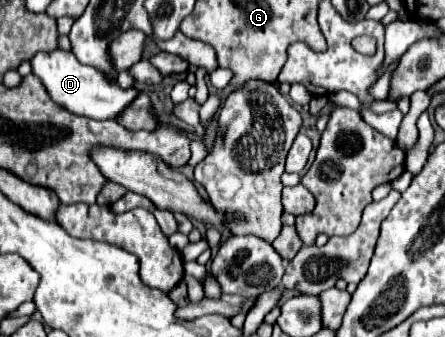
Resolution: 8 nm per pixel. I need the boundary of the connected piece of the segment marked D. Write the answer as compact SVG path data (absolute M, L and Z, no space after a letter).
M54 50L54 52L38 52L32 60L32 74L40 78L48 96L68 112L78 116L94 118L94 120L116 120L120 112L138 96L136 88L122 90L118 84L112 84L102 72L96 72L92 66L84 66L76 60L72 52Z

